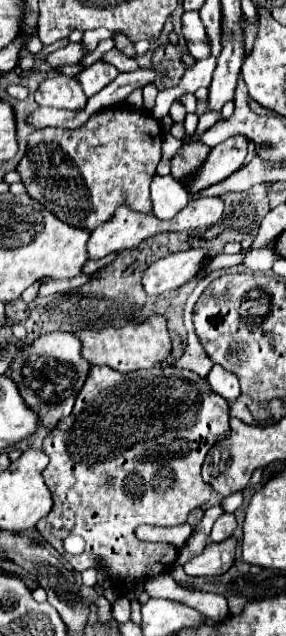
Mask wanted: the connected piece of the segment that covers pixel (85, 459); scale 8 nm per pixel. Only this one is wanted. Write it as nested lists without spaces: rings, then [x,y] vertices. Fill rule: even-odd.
[[[94,365],[76,399],[72,415],[58,421],[44,439],[44,451],[50,457],[50,463],[42,475],[52,493],[54,507],[36,523],[36,529],[74,571],[104,571],[120,597],[154,575],[170,573],[178,559],[178,549],[172,543],[140,541],[136,539],[134,529],[142,523],[164,527],[182,525],[192,509],[202,507],[210,499],[212,487],[202,481],[200,467],[210,447],[230,433],[228,419],[230,405],[226,399],[210,391],[206,379],[192,371],[174,365],[156,365],[134,373],[118,373],[106,365]],[[70,533],[84,537],[86,549],[82,555],[70,555],[64,551],[62,543]]]

